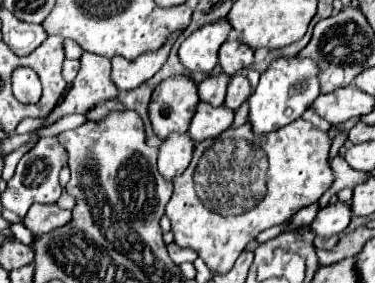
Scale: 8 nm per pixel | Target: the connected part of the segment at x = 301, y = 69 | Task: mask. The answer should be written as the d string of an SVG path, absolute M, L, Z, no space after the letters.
M290 56L290 58L274 60L268 66L268 70L260 76L256 90L248 100L252 130L256 134L264 136L264 134L278 130L278 128L294 122L296 118L300 118L304 114L304 110L310 108L310 102L314 102L314 98L318 98L318 94L320 94L318 74L320 74L320 66L318 66L318 62L314 62L310 58Z

